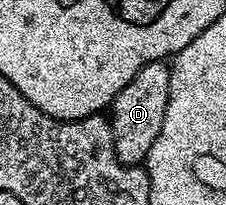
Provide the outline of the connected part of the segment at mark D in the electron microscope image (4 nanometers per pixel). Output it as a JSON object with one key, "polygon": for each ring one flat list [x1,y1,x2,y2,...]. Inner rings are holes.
{"polygon":[[167,60,151,61,118,91,110,106,110,120,114,135,114,151,123,165,140,165,147,162,150,147,154,147,154,139,158,139,158,131,162,131,162,119,166,119,166,103,170,99,170,65]]}

